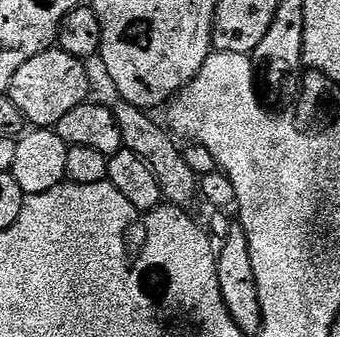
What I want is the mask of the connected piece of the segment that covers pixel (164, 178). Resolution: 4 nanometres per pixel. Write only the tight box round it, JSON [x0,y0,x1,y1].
[113,100,197,208]

